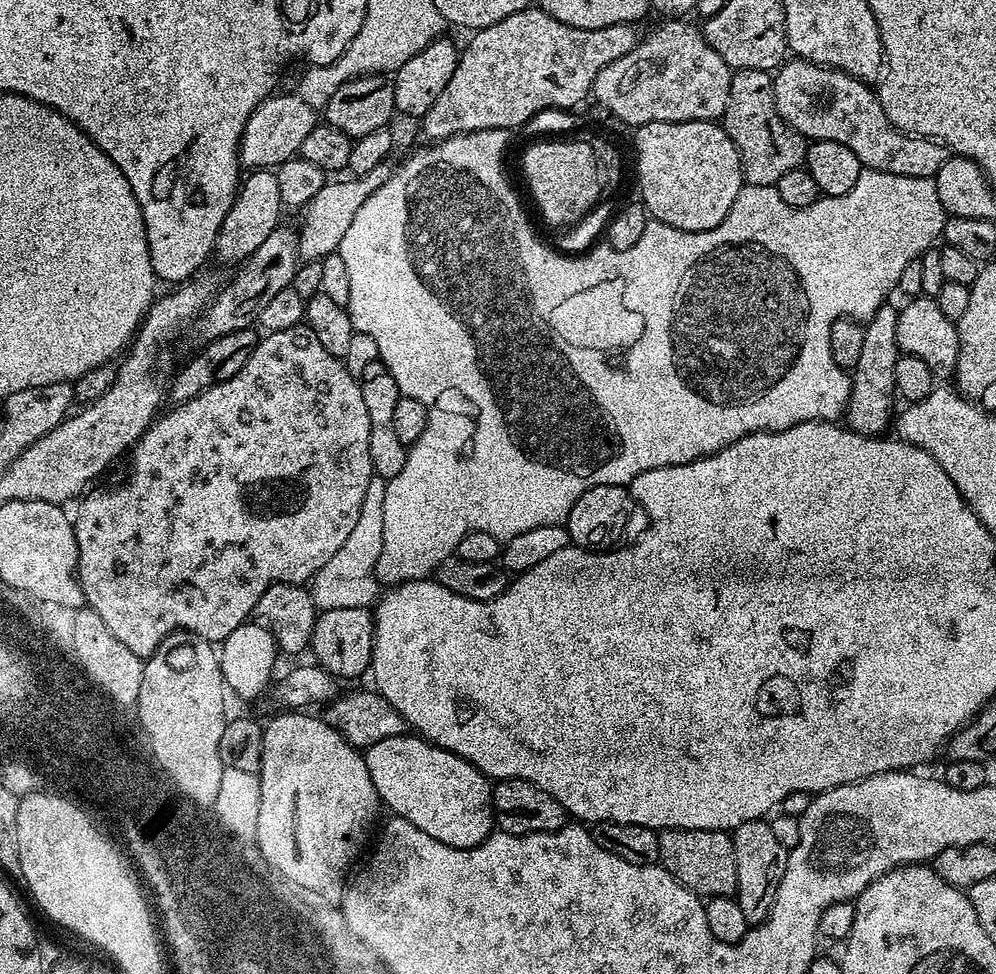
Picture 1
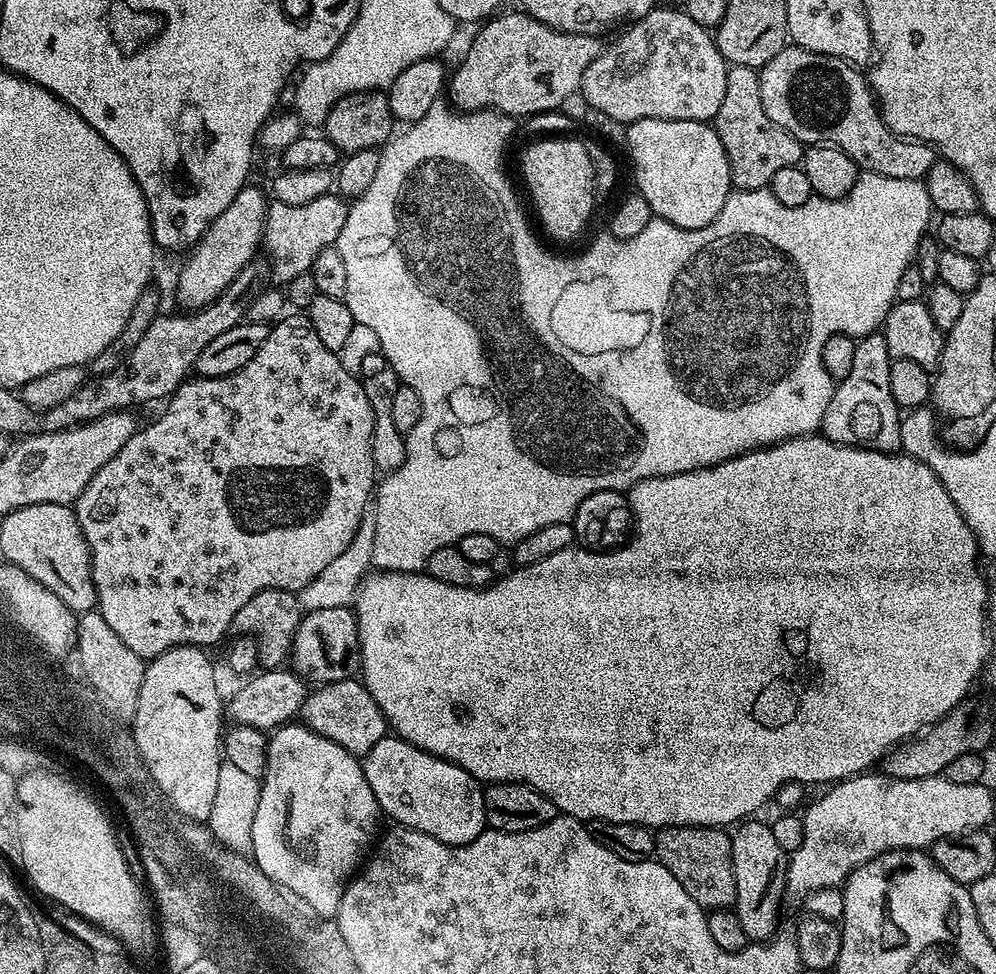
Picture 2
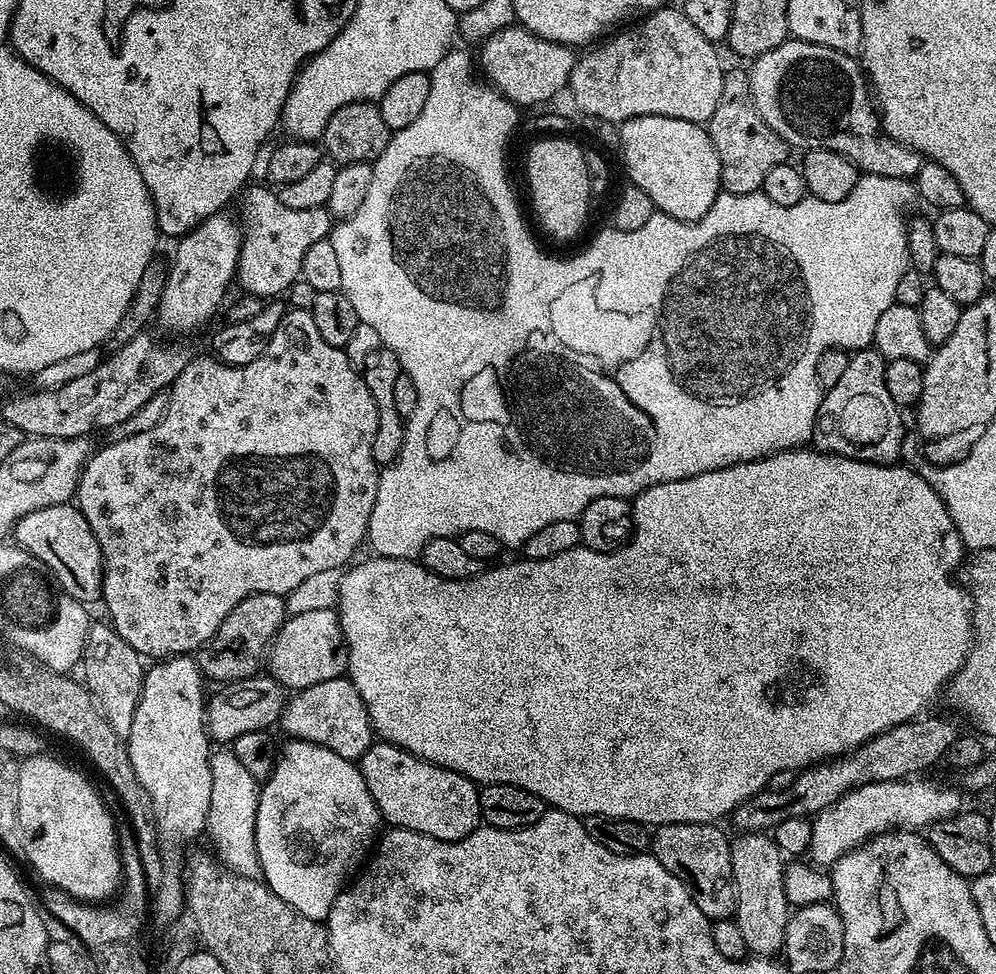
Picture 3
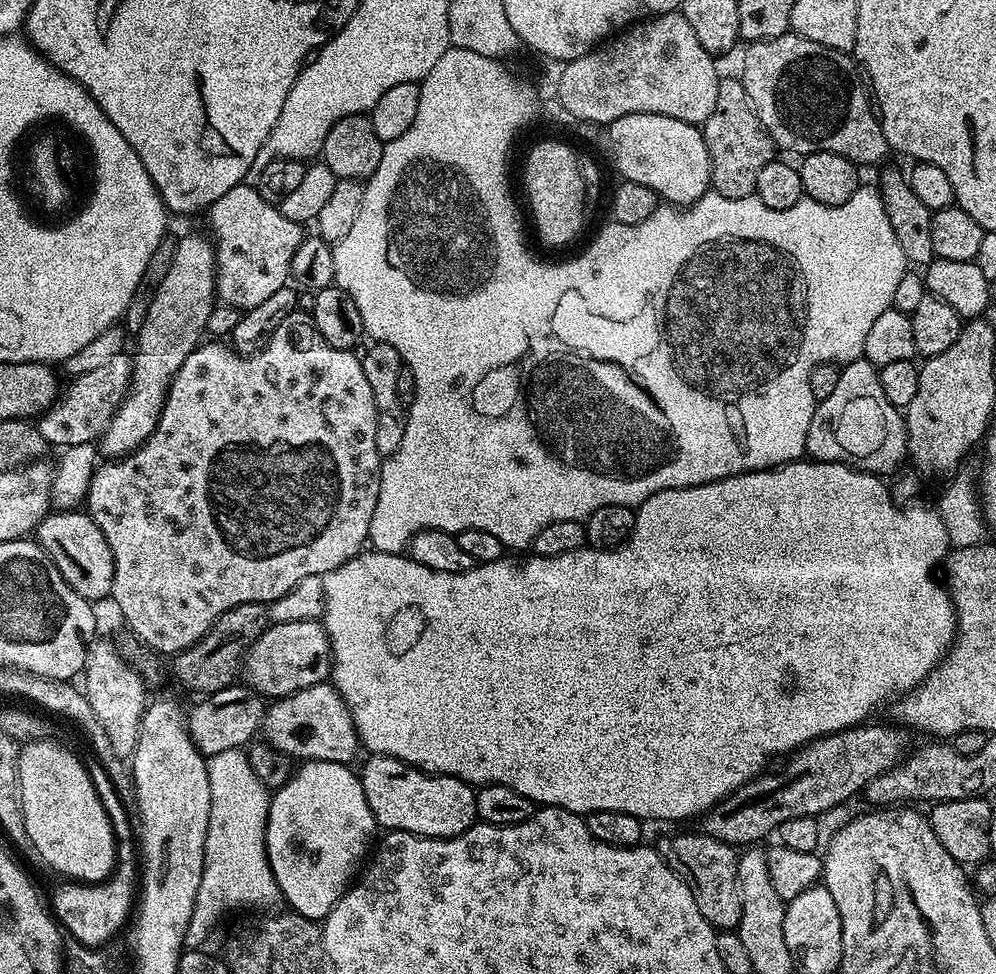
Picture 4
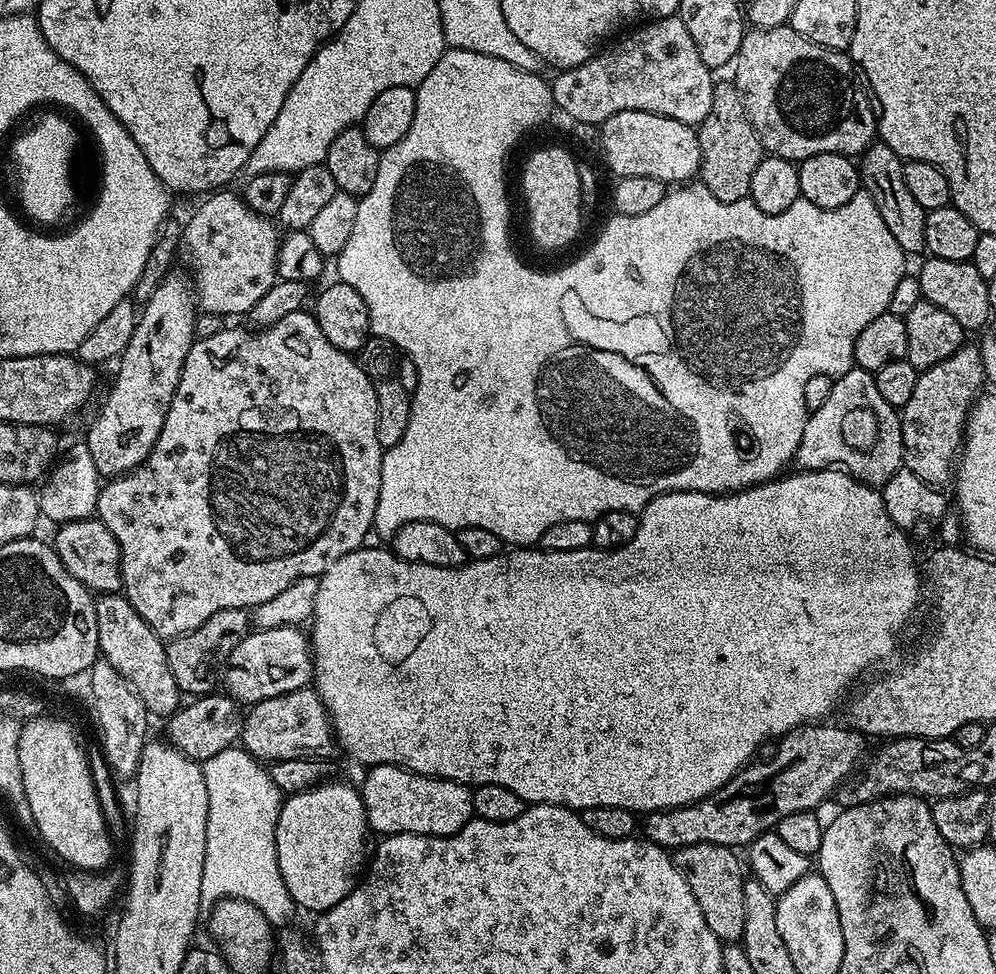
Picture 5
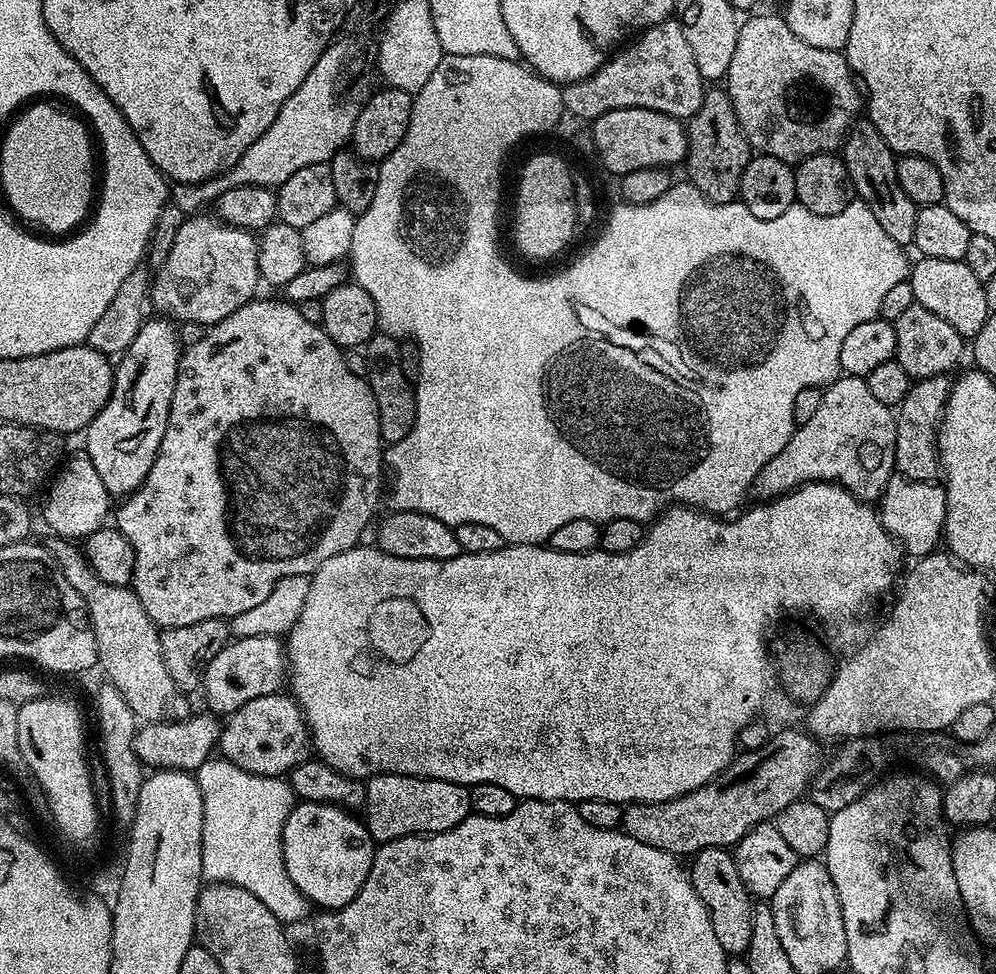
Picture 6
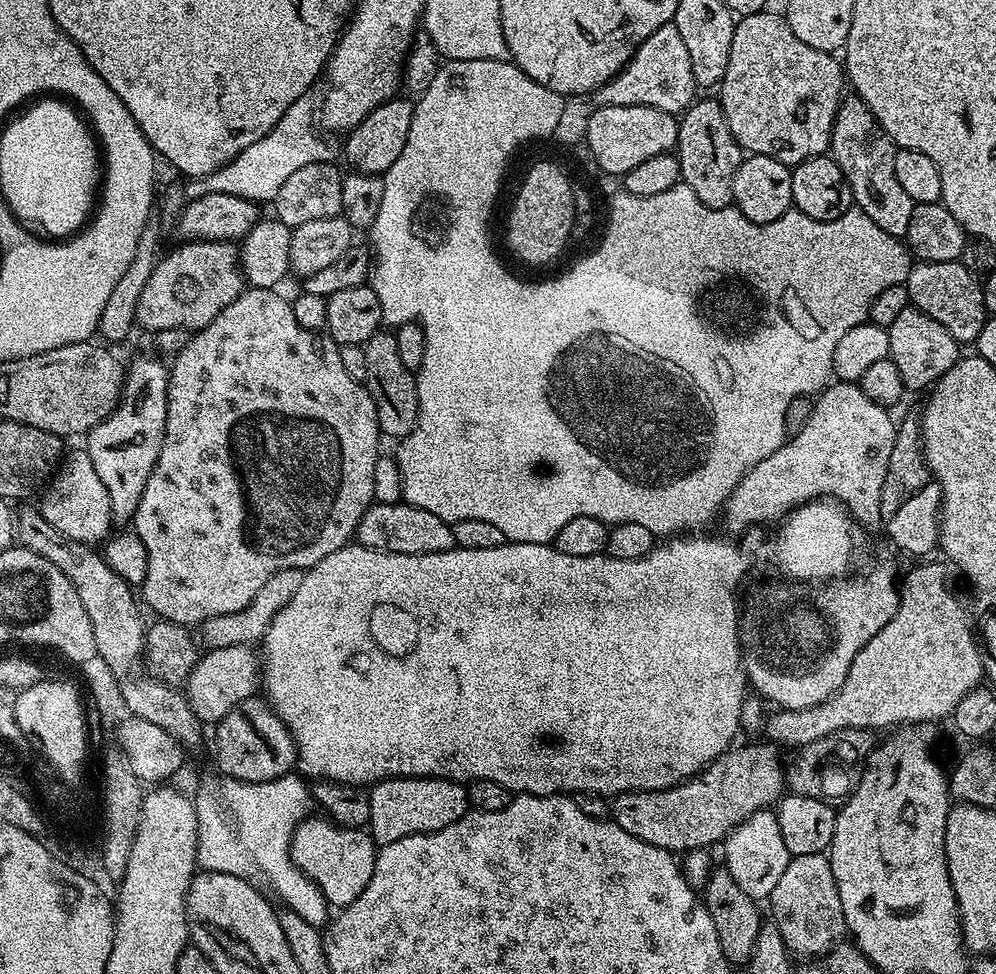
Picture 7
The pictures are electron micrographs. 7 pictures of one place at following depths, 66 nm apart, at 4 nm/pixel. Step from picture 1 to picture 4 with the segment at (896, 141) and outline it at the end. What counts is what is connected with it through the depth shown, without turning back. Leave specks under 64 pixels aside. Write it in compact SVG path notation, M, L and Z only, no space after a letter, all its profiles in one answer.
M785 34L773 40L757 40L749 43L747 48L742 73L746 94L761 126L768 131L777 149L785 148L788 152L799 154L833 152L842 154L857 166L876 164L884 155L889 155L890 149L886 134L882 134L879 115L874 111L873 101L862 83L857 61L849 53L827 48L795 34Z

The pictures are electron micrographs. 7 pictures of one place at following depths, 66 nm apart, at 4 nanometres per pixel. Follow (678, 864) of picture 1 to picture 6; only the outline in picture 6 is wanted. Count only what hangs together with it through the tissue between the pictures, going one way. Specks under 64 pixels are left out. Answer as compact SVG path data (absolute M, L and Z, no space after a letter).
M707 848L695 853L690 863L692 885L710 914L710 926L714 926L718 946L722 946L729 957L743 957L750 946L750 932L754 930L754 897L738 874L735 855L726 848Z

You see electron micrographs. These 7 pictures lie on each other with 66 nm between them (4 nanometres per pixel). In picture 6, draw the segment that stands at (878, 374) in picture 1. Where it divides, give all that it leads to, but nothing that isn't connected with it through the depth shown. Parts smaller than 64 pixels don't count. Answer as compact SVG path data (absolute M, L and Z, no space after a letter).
M841 375L840 379L823 389L822 406L818 406L810 422L799 425L793 432L790 442L758 474L754 492L760 498L775 498L786 492L793 492L801 484L814 484L826 480L840 484L853 492L859 500L876 502L886 490L887 482L896 472L896 418L889 405L878 402L863 376Z

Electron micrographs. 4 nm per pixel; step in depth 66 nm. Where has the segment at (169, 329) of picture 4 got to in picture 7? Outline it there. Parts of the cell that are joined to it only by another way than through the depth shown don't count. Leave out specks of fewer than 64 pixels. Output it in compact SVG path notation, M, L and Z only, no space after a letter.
M159 355L140 356L124 373L124 388L116 409L98 426L86 433L86 449L94 464L95 473L109 494L112 519L120 526L127 525L142 502L142 490L158 462L162 438L166 434L168 409L168 369Z

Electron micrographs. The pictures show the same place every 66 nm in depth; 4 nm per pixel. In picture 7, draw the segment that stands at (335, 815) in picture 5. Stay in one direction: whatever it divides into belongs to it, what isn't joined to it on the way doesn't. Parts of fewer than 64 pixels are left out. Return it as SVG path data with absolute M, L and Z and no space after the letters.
M309 818L294 830L292 860L296 868L322 890L329 905L342 909L366 890L370 874L374 874L378 845L363 828L342 828L333 824L331 819L323 819Z

